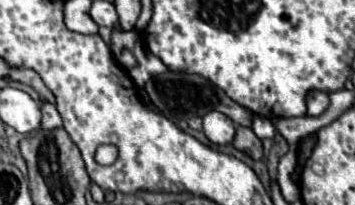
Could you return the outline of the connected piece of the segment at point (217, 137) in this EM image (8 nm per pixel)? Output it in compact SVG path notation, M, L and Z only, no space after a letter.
M213 111L203 117L203 131L211 143L227 145L235 137L235 123L229 121L229 117L225 117L223 113Z

